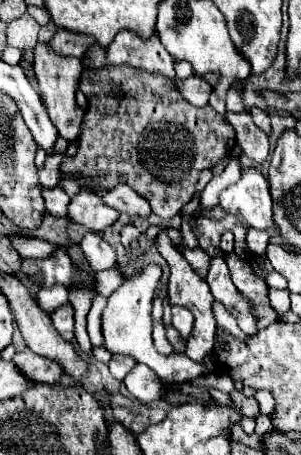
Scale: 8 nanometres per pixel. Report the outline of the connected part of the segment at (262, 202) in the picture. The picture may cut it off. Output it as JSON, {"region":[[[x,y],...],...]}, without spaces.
{"region":[[[241,169],[241,179],[221,191],[219,205],[227,213],[243,219],[249,227],[267,231],[269,237],[281,237],[273,223],[269,183],[259,169]]]}

